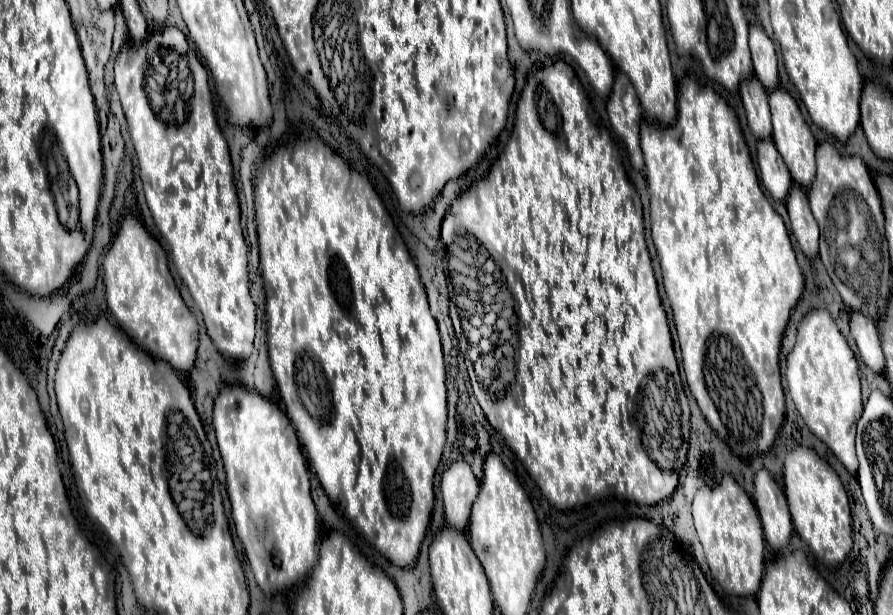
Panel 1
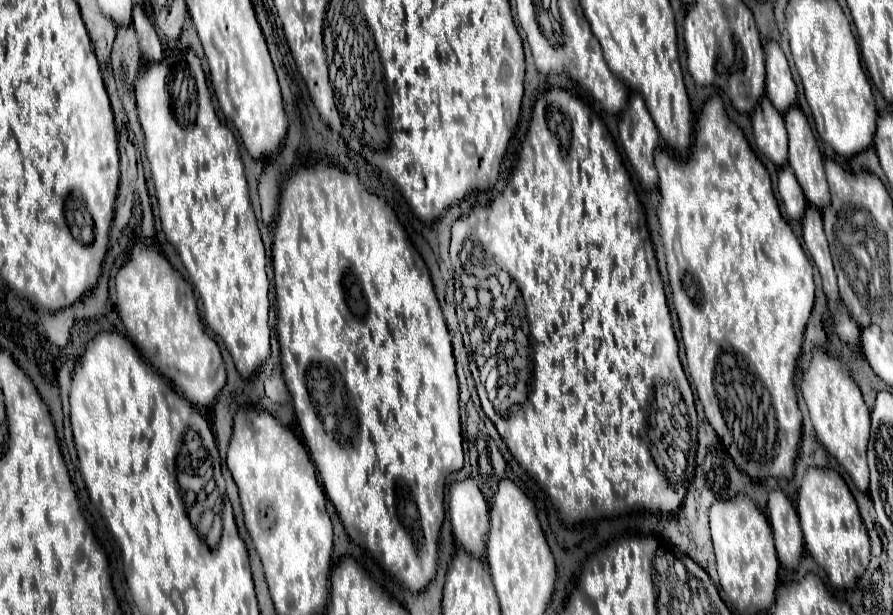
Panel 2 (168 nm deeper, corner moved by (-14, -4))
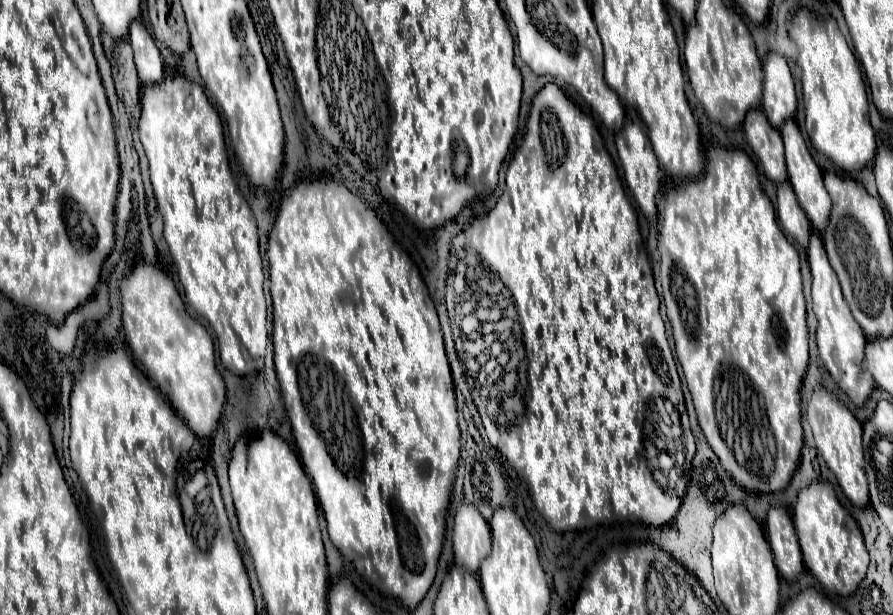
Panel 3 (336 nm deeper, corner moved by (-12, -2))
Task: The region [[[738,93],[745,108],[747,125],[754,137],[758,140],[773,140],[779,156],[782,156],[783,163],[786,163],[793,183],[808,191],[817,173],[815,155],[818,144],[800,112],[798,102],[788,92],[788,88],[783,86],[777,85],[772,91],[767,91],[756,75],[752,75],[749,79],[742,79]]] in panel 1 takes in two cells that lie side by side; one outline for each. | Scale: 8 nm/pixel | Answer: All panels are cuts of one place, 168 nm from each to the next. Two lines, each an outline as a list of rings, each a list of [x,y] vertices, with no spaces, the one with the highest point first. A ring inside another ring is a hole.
[[[756,75],[742,79],[738,91],[745,108],[747,125],[758,140],[771,139],[772,123],[769,91]]]
[[[777,85],[769,91],[769,107],[771,110],[771,140],[778,150],[779,156],[782,156],[783,163],[786,163],[787,171],[793,183],[804,188],[806,191],[812,186],[817,173],[816,149],[817,140],[810,131],[807,121],[804,119],[798,102],[788,92],[788,88]]]

